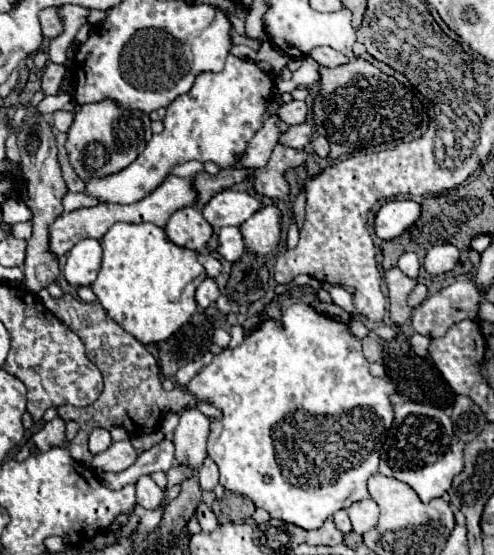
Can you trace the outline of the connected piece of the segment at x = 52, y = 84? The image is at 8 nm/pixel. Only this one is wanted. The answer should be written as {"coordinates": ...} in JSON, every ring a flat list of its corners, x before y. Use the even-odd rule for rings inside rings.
{"coordinates":[[54,62,46,64,44,74,42,74,42,90,44,90,44,94,56,94,58,92,62,76,64,76,66,70,68,68,62,66,62,64,54,64]]}

